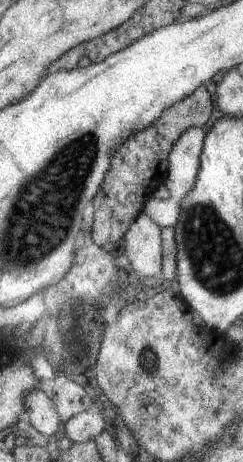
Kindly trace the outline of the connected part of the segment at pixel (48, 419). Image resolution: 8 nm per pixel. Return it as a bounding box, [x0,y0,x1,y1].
[23,389,61,436]

